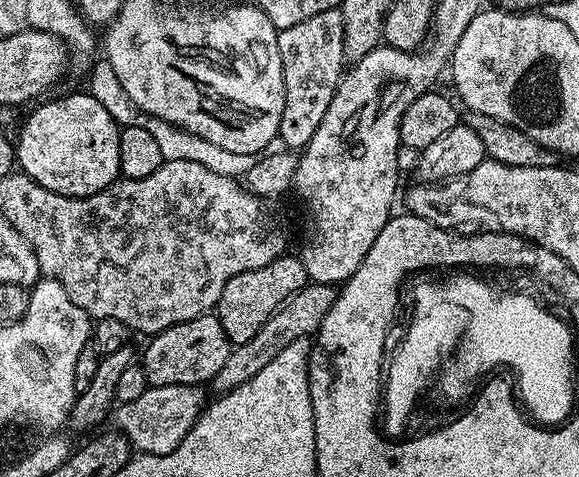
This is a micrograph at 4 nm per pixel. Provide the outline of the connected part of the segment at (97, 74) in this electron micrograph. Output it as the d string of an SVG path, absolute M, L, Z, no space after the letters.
M100 58L100 61L98 60L91 65L91 68L93 68L92 73L88 76L87 91L94 98L98 98L98 103L106 110L106 114L110 114L110 118L114 118L117 124L121 126L142 126L146 130L150 130L150 134L158 142L158 147L162 150L165 160L198 162L198 166L206 166L206 170L212 170L214 174L240 178L250 170L252 160L262 162L263 159L270 158L271 155L282 154L288 150L282 137L278 135L257 153L230 154L230 150L222 150L222 146L214 146L214 142L206 142L202 138L198 138L198 134L190 134L184 128L175 128L174 125L167 124L164 120L148 116L130 102L130 98L118 82L118 74L114 74L114 66L110 66L108 59Z

